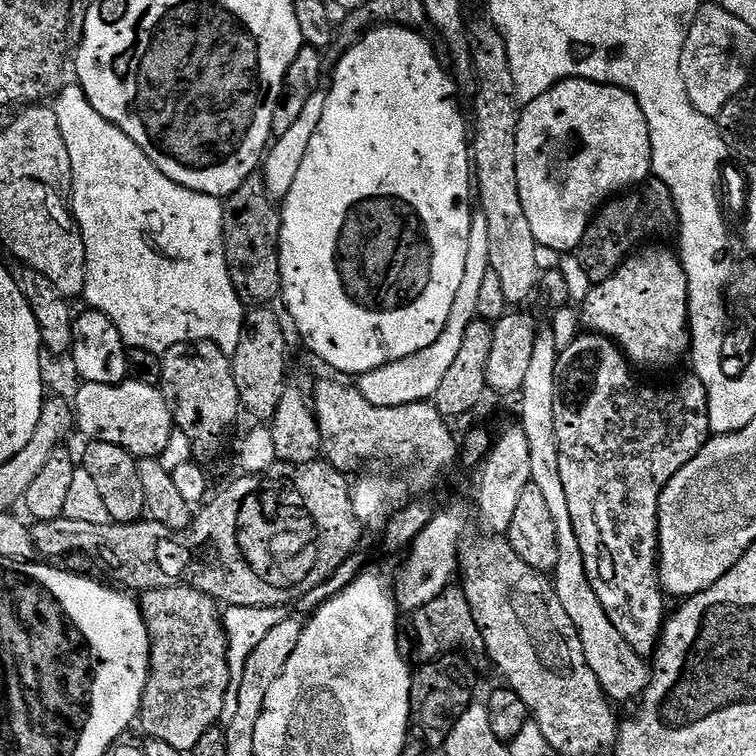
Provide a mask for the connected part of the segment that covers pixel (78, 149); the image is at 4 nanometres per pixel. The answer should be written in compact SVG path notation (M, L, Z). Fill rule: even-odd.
M65 83L56 93L54 107L58 118L58 130L62 130L62 138L66 142L66 151L70 154L70 166L72 167L70 207L73 216L76 218L76 224L80 227L82 242L86 250L86 262L84 263L86 286L84 287L83 299L88 300L87 307L106 314L106 318L110 318L110 322L114 322L114 326L118 326L118 334L124 339L128 348L141 348L142 350L163 354L169 348L179 344L209 340L210 343L217 344L225 354L232 357L238 350L238 338L242 338L246 304L236 293L236 287L230 278L230 270L226 262L224 205L221 197L195 192L186 186L178 186L178 182L166 178L166 174L162 174L162 170L158 170L158 166L154 166L154 162L150 162L150 158L146 158L146 154L142 154L142 150L133 140L126 138L126 134L122 134L122 130L118 130L118 126L106 122L106 118L102 118L102 114L98 114L98 110L94 110L94 106L90 106L90 102L84 91L81 90L79 83L71 83Z

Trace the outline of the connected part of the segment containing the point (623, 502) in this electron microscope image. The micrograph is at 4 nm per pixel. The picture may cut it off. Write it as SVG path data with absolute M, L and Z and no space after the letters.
M581 334L570 346L559 349L556 358L556 393L554 394L554 430L558 438L558 461L561 467L562 483L566 490L567 505L573 518L574 531L582 548L582 558L585 559L586 574L590 578L590 586L594 586L594 594L598 594L598 602L602 602L602 610L610 614L610 622L618 626L618 634L634 646L634 650L645 658L651 657L660 642L660 634L664 630L666 611L664 600L666 593L660 585L660 518L659 506L662 490L702 450L702 446L710 439L710 418L708 417L708 395L706 386L694 374L688 377L676 388L676 393L668 400L668 408L652 408L652 392L646 385L636 388L636 380L632 377L633 365L627 356L616 347L613 341L599 334Z

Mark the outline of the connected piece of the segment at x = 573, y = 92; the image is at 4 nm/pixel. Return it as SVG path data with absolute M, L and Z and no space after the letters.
M560 80L550 90L546 90L546 94L534 98L534 102L523 105L519 118L518 134L516 135L518 194L522 194L522 210L526 210L526 219L530 222L530 230L534 230L534 238L541 249L549 248L552 252L575 253L579 249L592 217L617 194L623 194L649 179L652 172L652 143L650 142L650 126L646 122L646 114L642 114L642 106L638 106L638 102L631 94L612 84L599 84L593 80Z

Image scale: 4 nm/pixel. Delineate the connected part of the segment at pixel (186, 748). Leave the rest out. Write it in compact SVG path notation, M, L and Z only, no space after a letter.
M172 585L170 588L156 588L154 591L148 591L140 598L141 612L147 622L148 633L152 636L151 648L151 666L148 672L146 690L143 691L143 701L140 703L140 715L138 722L140 727L147 733L149 739L165 742L168 746L174 747L181 754L189 753L198 744L203 734L215 727L223 719L225 713L225 696L230 684L229 662L228 662L228 637L222 619L222 610L219 601L212 596L206 595L204 591L192 588L188 585Z

